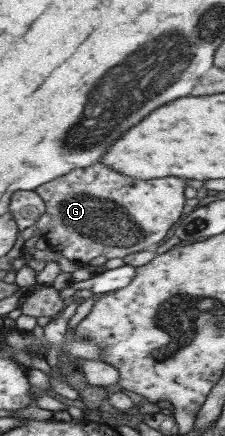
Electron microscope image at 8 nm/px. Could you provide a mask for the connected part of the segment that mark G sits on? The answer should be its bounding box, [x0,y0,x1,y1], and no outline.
[33,162,188,263]

